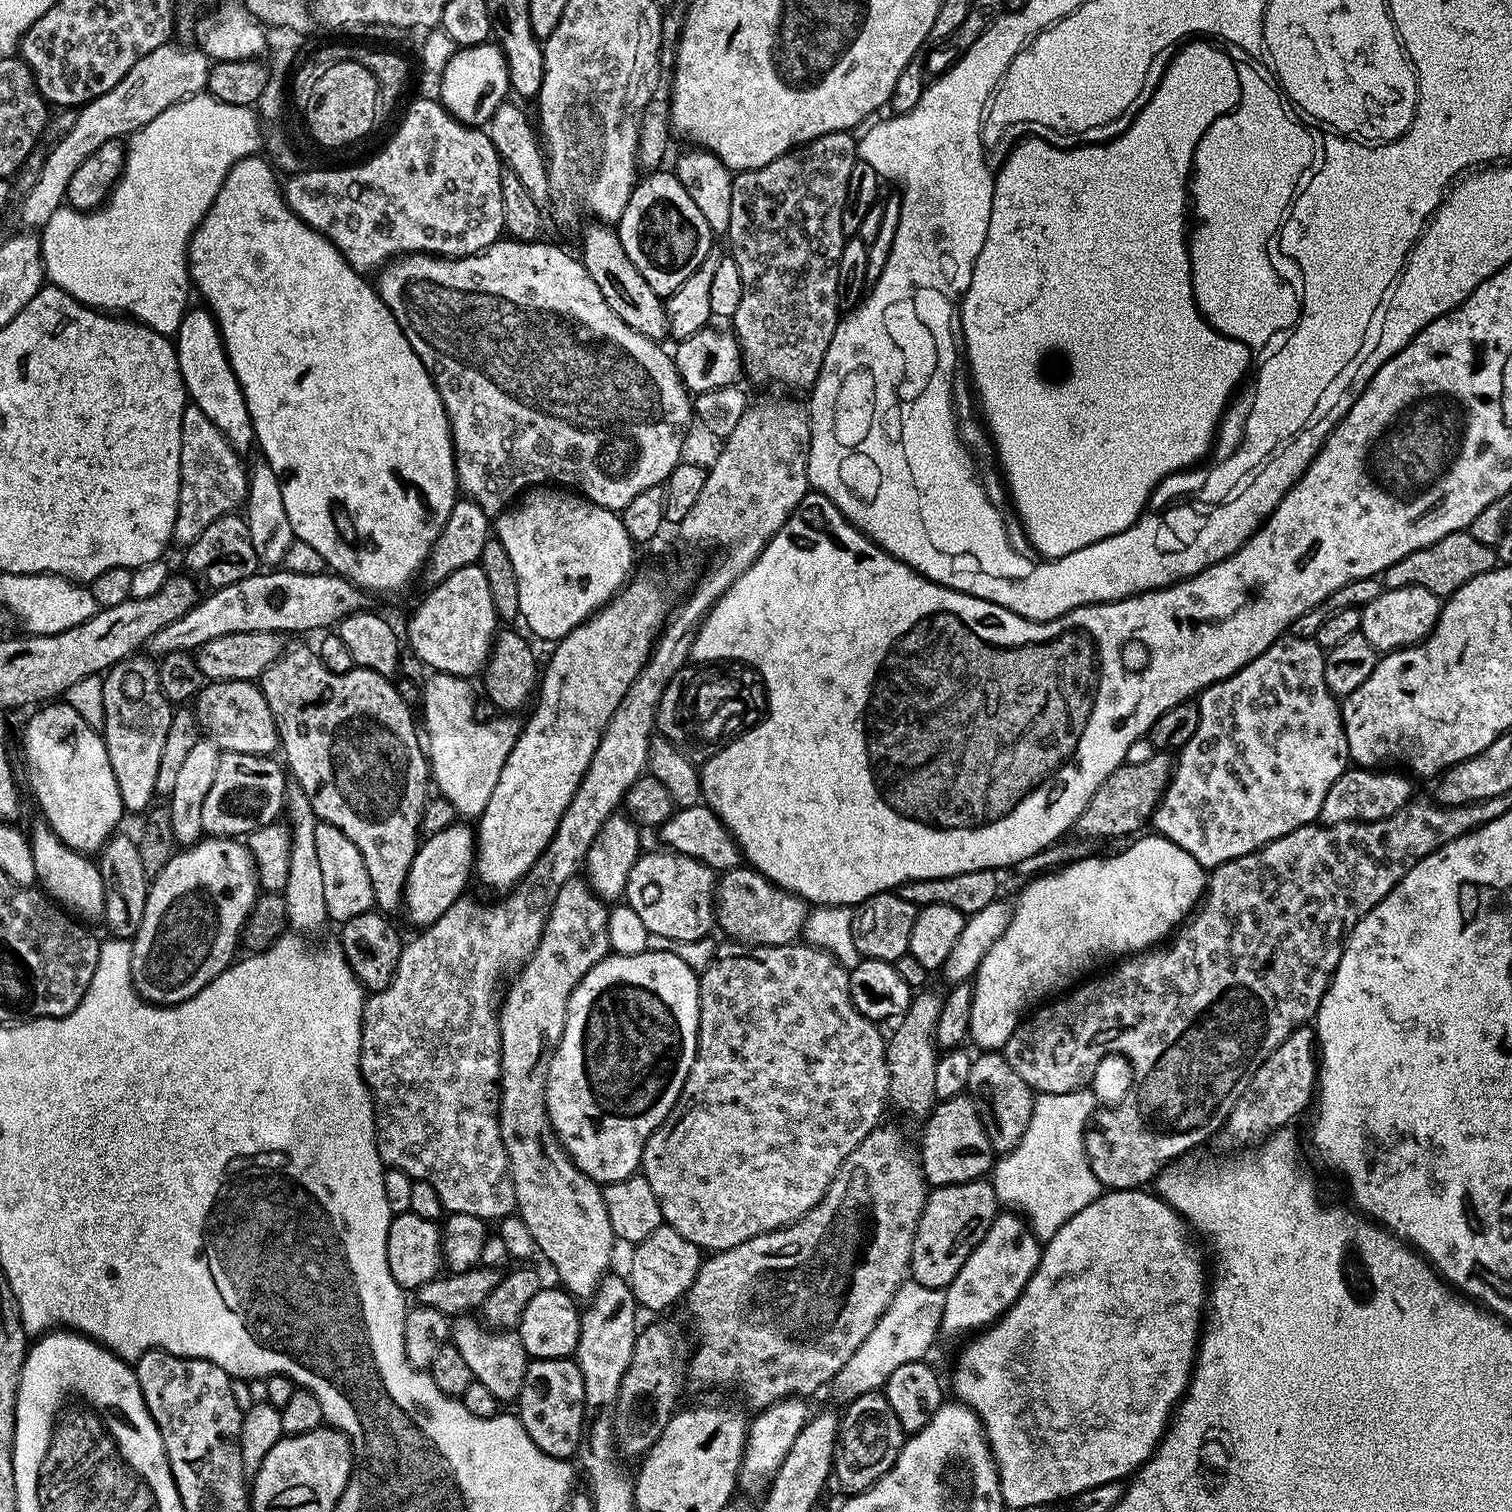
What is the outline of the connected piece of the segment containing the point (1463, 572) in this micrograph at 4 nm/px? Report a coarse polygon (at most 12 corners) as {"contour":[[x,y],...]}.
{"contour":[[1467,530],[1406,554],[1383,587],[1447,598],[1497,567],[1493,545]]}

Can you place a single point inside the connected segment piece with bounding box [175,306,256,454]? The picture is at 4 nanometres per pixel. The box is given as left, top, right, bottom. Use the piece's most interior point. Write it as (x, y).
(209, 380)

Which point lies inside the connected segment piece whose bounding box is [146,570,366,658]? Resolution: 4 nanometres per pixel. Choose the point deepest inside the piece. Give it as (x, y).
(281, 601)

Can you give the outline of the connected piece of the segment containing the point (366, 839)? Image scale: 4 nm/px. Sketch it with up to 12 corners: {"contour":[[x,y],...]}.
{"contour":[[289,647],[258,683],[317,821],[401,911],[430,765],[389,677]]}

